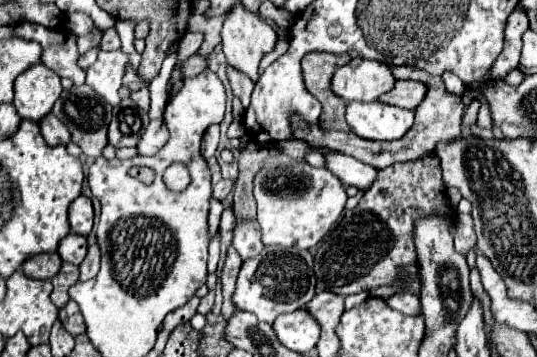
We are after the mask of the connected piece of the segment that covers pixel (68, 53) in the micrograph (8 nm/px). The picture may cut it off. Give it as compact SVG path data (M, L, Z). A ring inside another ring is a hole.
M26 23L16 27L16 35L42 45L42 63L54 69L61 78L69 78L74 85L85 83L86 72L78 65L76 35L70 31L48 31L42 25Z

